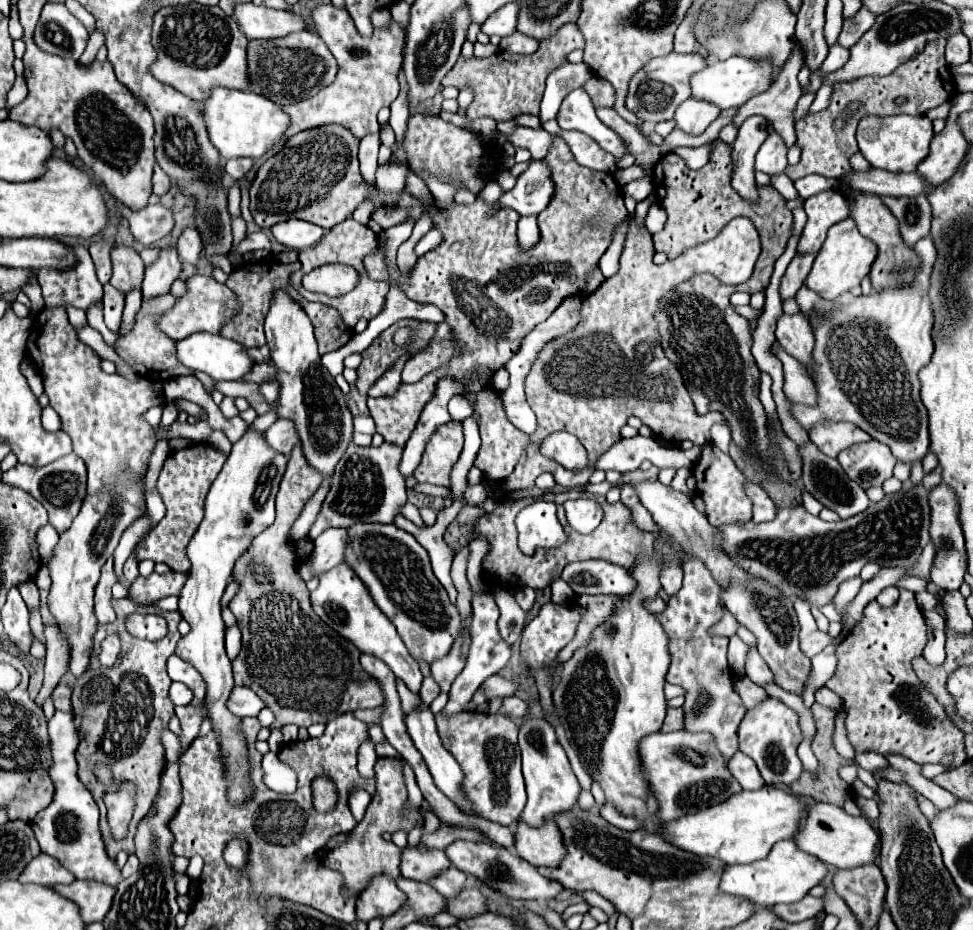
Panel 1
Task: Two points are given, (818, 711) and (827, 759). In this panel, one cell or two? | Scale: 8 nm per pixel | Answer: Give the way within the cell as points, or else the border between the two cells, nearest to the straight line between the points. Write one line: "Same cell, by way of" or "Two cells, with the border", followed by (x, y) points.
Same cell, by way of (825, 734)

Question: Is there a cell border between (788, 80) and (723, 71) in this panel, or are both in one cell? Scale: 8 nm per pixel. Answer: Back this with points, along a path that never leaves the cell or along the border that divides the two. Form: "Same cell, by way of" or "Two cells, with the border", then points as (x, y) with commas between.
Two cells, with the border (738, 107), (744, 105), (750, 98), (768, 90), (773, 81)

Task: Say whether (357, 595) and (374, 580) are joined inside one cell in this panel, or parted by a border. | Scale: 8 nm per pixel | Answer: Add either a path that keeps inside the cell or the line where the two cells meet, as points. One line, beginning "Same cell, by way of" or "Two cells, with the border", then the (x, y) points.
Two cells, with the border (343, 563), (346, 563), (356, 573), (356, 576), (362, 579), (374, 604), (392, 621), (410, 655)

